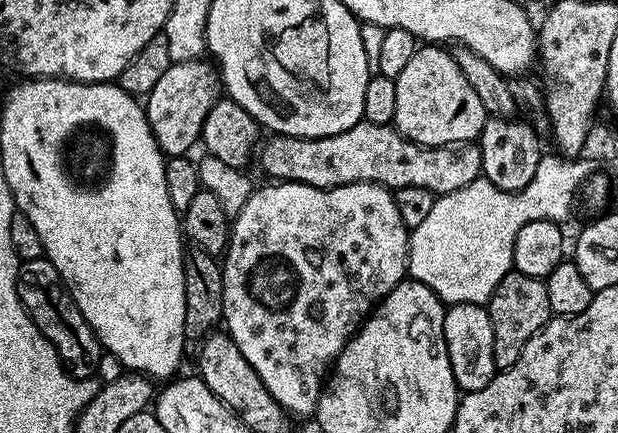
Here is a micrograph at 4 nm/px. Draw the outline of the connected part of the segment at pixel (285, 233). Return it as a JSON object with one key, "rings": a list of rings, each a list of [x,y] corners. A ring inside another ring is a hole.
{"rings":[[[270,182],[267,185],[267,188],[255,187],[251,191],[248,202],[244,202],[238,215],[233,217],[230,245],[227,246],[224,259],[221,261],[224,278],[222,319],[225,331],[236,342],[240,354],[248,358],[248,366],[256,370],[256,374],[269,392],[295,417],[306,416],[309,412],[311,415],[318,407],[318,395],[322,393],[328,369],[337,361],[338,355],[353,338],[363,320],[370,315],[374,305],[379,300],[383,300],[398,283],[407,279],[411,229],[404,226],[404,218],[400,218],[400,210],[396,210],[393,191],[380,184],[345,184],[335,188],[317,188],[293,182]]]}

